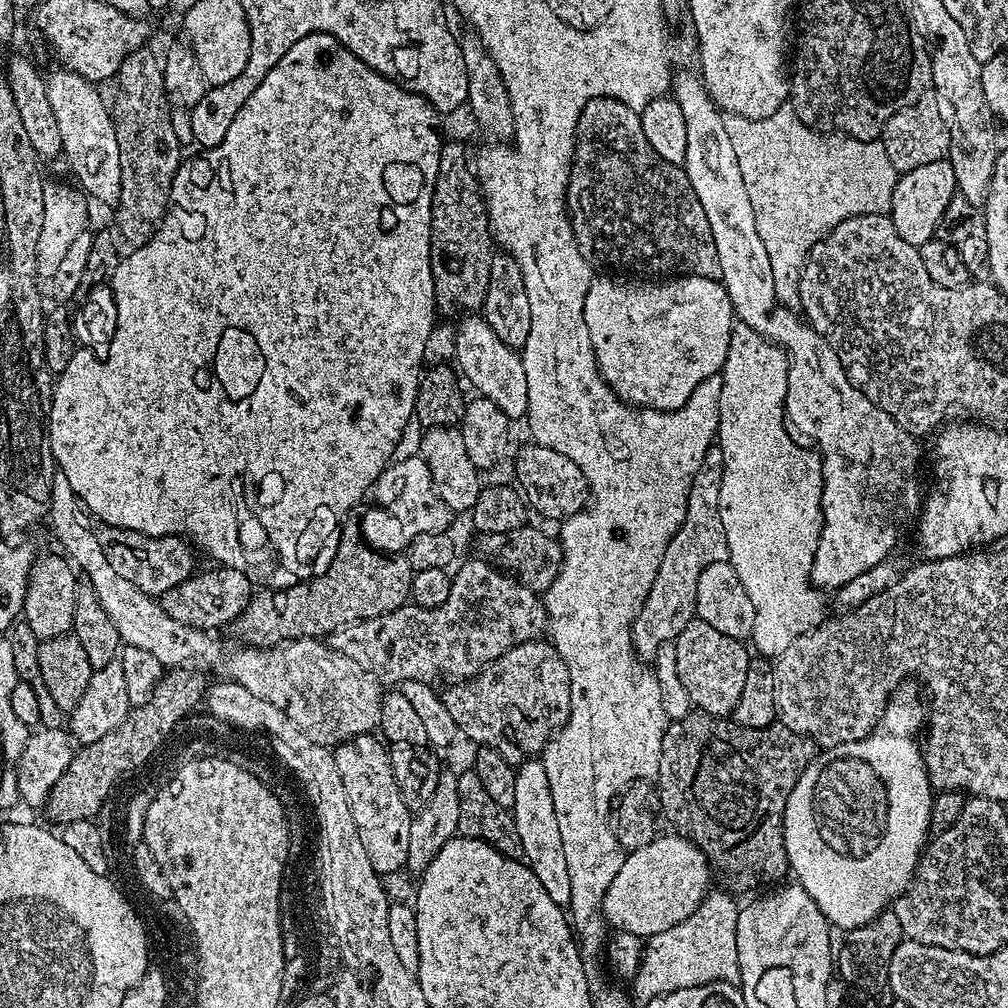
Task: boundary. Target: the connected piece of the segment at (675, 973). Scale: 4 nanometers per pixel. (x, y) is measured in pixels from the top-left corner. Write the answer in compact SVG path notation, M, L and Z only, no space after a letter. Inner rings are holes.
M709 891L698 910L694 910L694 914L686 918L686 922L678 922L678 926L670 926L670 930L662 930L662 934L647 937L644 956L640 959L640 969L630 981L630 995L637 1005L647 1006L654 998L673 992L676 990L676 980L700 980L705 984L720 980L716 972L732 972L732 939L736 937L736 932L732 929L732 918L738 918L740 908L727 891L719 891Z

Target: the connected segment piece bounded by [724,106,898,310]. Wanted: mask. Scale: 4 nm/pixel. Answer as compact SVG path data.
M788 106L779 108L777 112L770 114L770 118L762 118L761 120L725 115L724 125L726 126L726 135L734 146L734 158L738 158L738 170L742 170L742 182L746 182L746 194L750 194L750 207L754 209L754 222L758 226L758 234L762 238L762 246L766 246L766 254L769 255L776 301L787 309L797 309L800 305L800 269L803 268L810 249L820 241L821 236L831 232L834 226L838 226L846 218L854 218L862 214L874 214L875 212L887 213L892 206L892 195L894 194L898 173L894 170L894 166L890 166L890 158L886 158L886 150L883 144L874 140L855 140L853 136L843 134L821 134L817 129L803 124L796 117L796 113Z

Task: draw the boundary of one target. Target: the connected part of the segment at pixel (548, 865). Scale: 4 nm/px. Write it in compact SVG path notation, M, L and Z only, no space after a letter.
M529 758L516 768L514 782L514 806L510 809L518 826L518 838L523 859L542 882L546 894L554 902L567 906L570 902L570 870L566 866L566 854L562 851L562 833L558 831L558 818L554 814L554 798L550 794L553 777L544 769L543 759Z

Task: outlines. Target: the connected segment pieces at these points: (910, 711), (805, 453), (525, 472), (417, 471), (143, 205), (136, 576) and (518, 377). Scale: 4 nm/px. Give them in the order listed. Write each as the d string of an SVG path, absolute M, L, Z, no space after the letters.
M895 691L889 699L883 713L882 723L875 730L868 733L863 740L846 742L833 748L823 749L822 754L810 761L808 768L798 778L794 790L788 799L788 805L784 811L784 845L788 855L788 867L795 883L800 884L810 894L810 898L817 903L818 908L825 915L828 923L840 930L857 928L874 917L879 916L896 899L904 893L912 876L916 873L916 864L920 860L920 854L926 847L926 841L930 836L929 824L931 822L931 808L934 797L932 783L928 781L928 771L924 765L924 754L921 741L915 740L912 735L923 729L926 724L926 706L910 692Z
M739 322L733 323L732 333L730 334L729 353L722 371L719 373L722 382L721 394L721 414L720 430L718 433L718 448L720 444L720 456L724 459L724 465L719 469L722 474L720 483L720 513L722 514L722 530L726 530L726 546L728 547L728 563L731 564L734 574L738 574L738 582L746 586L746 594L750 594L750 602L754 602L754 630L750 637L751 643L754 642L755 648L761 657L775 660L783 651L794 642L795 638L801 634L809 632L812 628L824 622L824 600L821 589L812 585L812 563L816 557L816 547L820 541L820 527L824 524L822 514L822 486L824 485L824 475L822 474L821 458L819 453L812 449L800 448L792 438L793 433L786 423L786 409L784 399L788 393L788 354L779 344L773 344L758 330L754 330L746 324Z
M528 442L516 456L516 480L529 509L535 515L537 512L548 520L556 520L555 522L563 522L569 516L583 512L590 500L588 483L582 470L578 470L578 466L574 466L574 462L566 458L566 454L550 446Z
M413 454L404 460L399 460L393 461L384 468L376 480L372 496L384 508L398 506L402 513L407 514L406 524L412 529L406 528L406 524L402 520L392 520L387 524L384 520L376 521L365 517L362 522L362 531L368 544L380 552L389 554L405 551L414 535L414 529L420 533L445 532L450 528L451 520L454 520L454 514L449 507L437 497L429 467L426 466L424 458Z
M145 46L134 50L122 62L118 73L120 93L111 105L112 121L120 143L122 190L115 205L119 235L139 246L152 235L164 219L172 199L172 183L182 163L180 136L168 109L170 97L164 89L164 65L161 57Z
M97 519L91 521L90 527L98 538L110 566L114 566L114 570L118 570L122 578L134 582L134 586L138 586L138 590L142 590L148 596L163 596L174 586L189 580L197 571L198 565L192 557L193 545L183 536L147 536Z
M468 314L460 322L461 324L456 328L456 360L454 359L459 375L465 381L468 379L477 388L475 391L479 395L485 396L490 402L494 402L494 406L498 406L498 410L502 410L502 414L506 414L509 421L523 421L528 415L526 366L523 355L517 349L506 346L506 342L502 342L502 338L498 338L498 334L494 334L494 330L490 330L490 326L484 321L483 315Z

